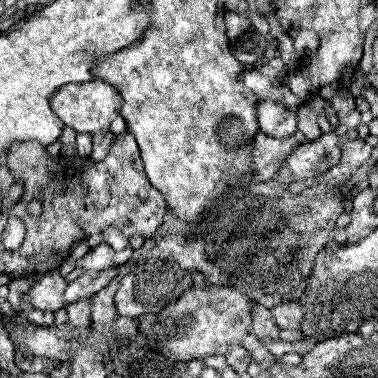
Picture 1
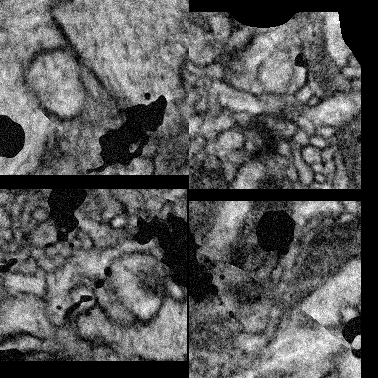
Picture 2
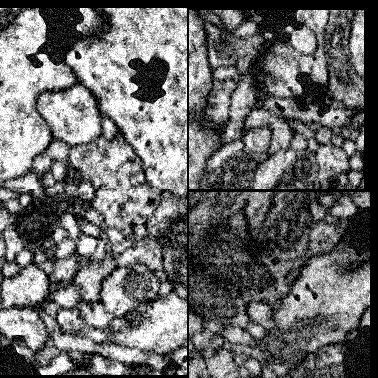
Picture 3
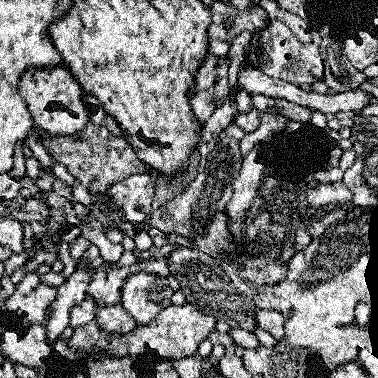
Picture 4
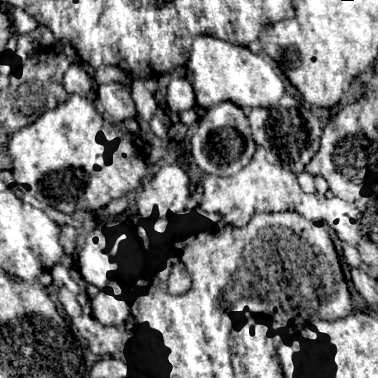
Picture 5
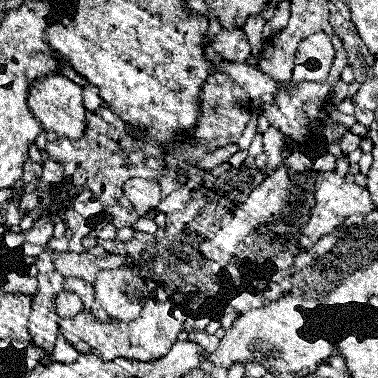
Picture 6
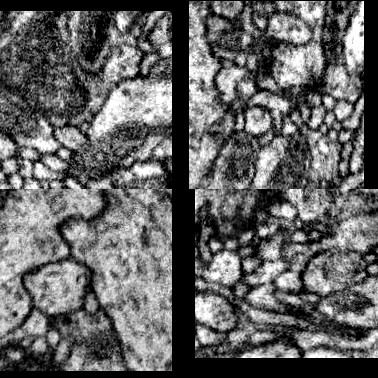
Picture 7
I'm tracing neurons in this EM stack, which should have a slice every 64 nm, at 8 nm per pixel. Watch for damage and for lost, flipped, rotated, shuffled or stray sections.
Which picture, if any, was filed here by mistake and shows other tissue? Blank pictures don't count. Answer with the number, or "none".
5

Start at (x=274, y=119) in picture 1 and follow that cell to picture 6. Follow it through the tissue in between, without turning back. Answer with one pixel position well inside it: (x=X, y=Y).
(x=273, y=141)

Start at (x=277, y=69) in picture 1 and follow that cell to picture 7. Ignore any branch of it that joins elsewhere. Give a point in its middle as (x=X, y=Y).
(x=228, y=78)

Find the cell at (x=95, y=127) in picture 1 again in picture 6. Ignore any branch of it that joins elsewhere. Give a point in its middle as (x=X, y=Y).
(x=57, y=104)

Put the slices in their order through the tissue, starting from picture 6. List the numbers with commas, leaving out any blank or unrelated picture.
6, 2, 4, 3, 7, 1

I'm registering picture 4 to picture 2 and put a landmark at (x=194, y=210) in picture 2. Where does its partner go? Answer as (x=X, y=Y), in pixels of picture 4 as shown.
(x=203, y=205)

